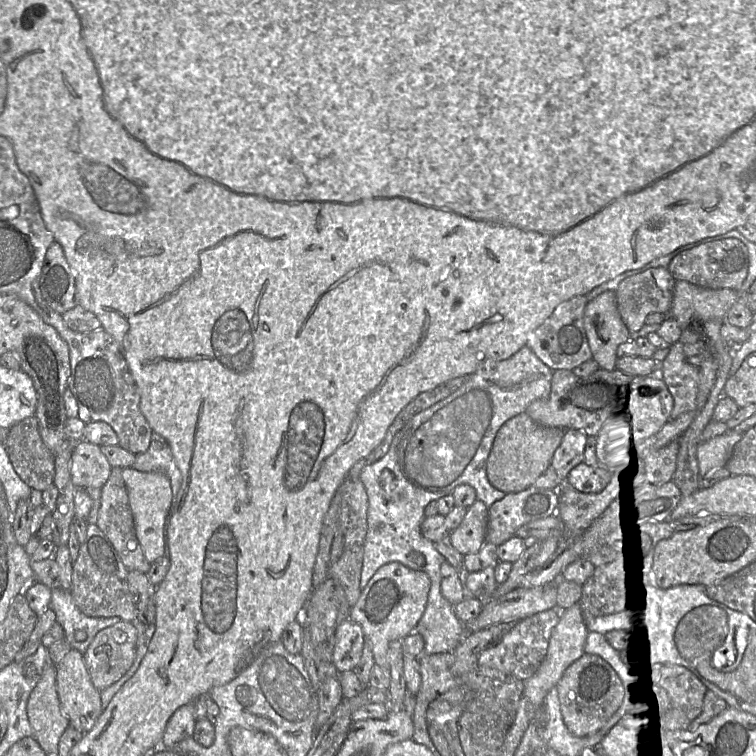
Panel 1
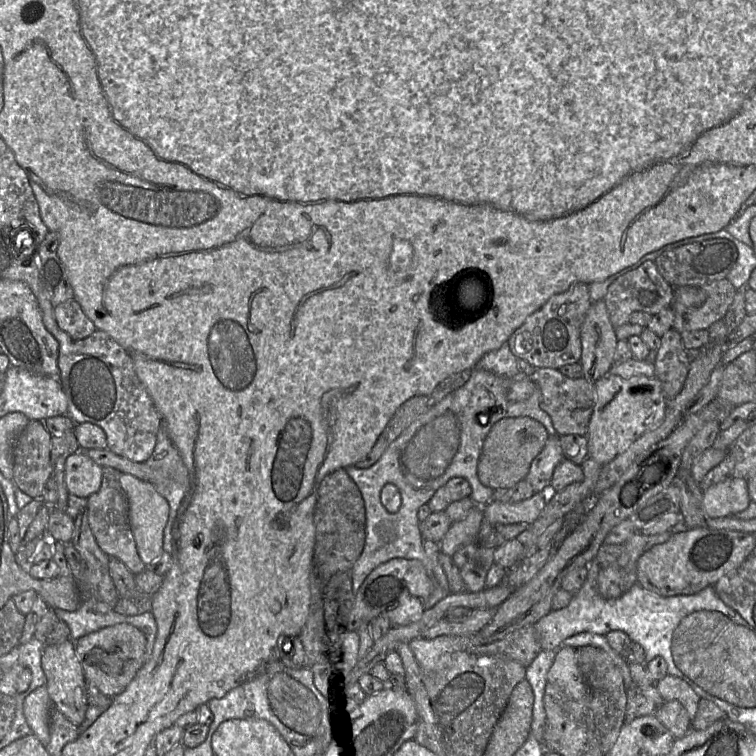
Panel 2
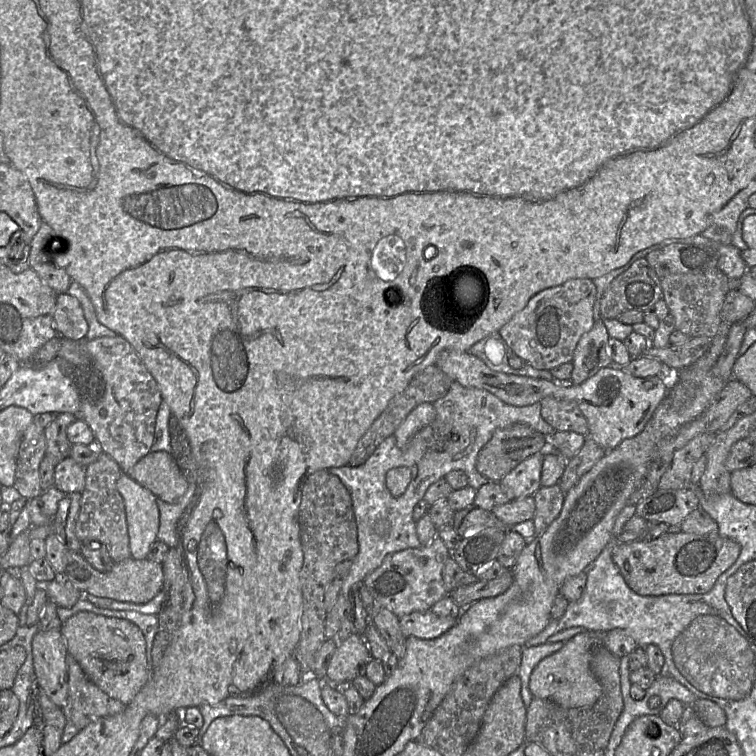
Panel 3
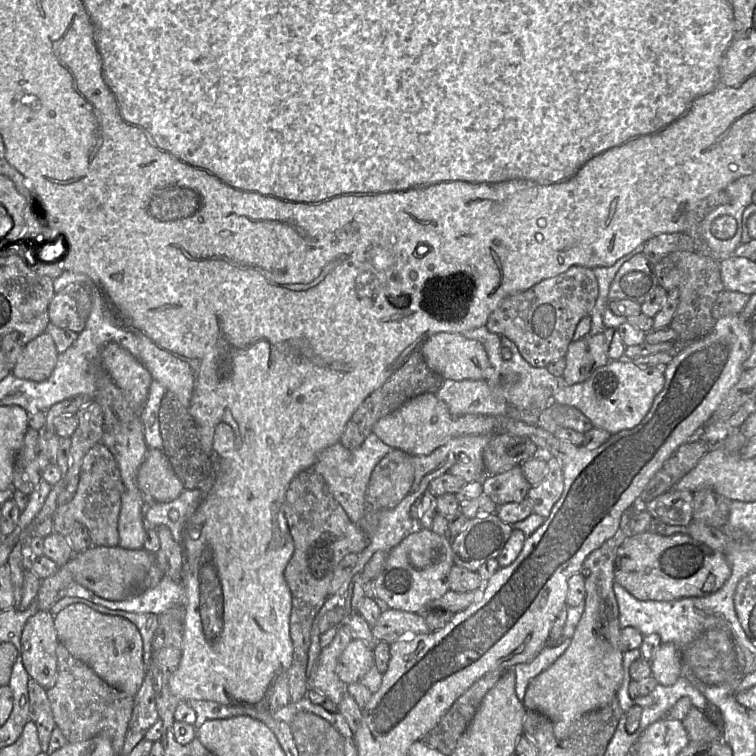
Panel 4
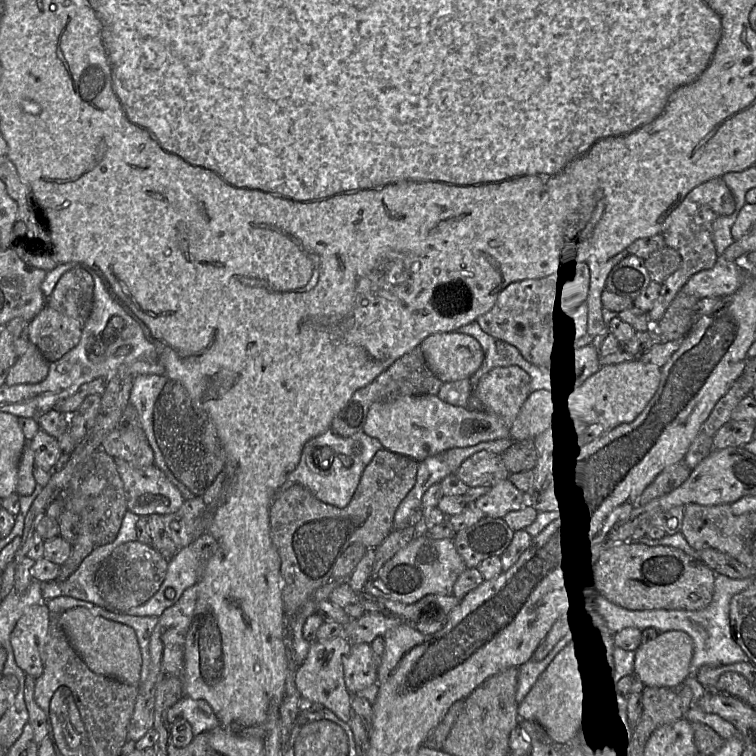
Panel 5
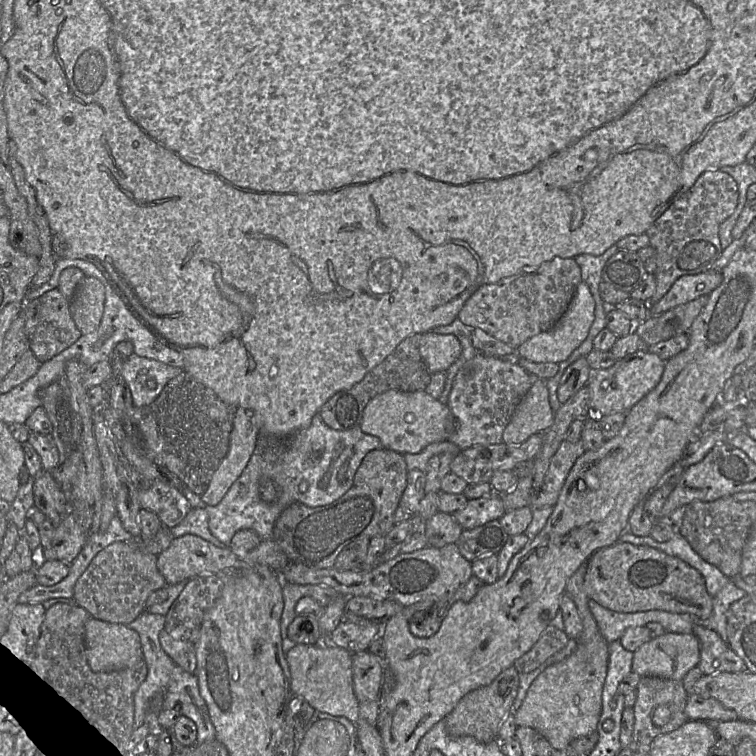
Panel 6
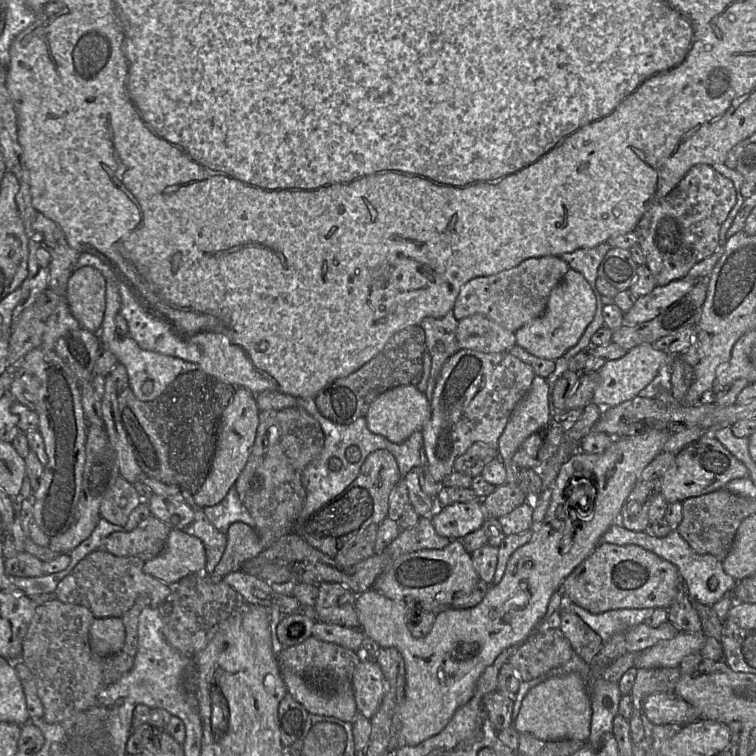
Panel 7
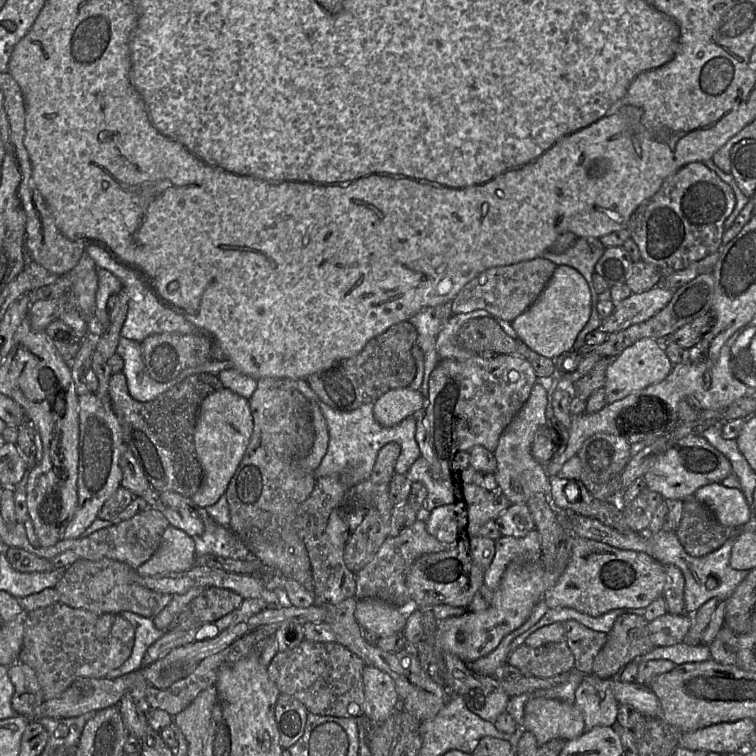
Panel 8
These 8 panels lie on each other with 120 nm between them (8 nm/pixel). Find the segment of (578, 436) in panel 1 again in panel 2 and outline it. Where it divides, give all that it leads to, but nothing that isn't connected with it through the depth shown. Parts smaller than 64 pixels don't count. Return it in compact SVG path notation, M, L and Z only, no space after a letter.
M557 434L549 435L544 448L531 463L525 480L535 493L550 492L554 469L564 459L559 437Z

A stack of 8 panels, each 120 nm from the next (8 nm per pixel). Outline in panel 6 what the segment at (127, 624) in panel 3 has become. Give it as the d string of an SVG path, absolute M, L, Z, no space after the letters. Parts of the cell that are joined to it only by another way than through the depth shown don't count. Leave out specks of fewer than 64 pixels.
M90 617L85 623L84 641L93 672L123 670L142 660L139 635L125 624Z

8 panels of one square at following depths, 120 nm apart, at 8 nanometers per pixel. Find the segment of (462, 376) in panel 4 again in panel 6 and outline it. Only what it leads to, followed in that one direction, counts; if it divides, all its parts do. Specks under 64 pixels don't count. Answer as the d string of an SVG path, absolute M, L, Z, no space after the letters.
M426 332L420 340L421 355L430 373L446 372L462 352L460 341L453 334Z

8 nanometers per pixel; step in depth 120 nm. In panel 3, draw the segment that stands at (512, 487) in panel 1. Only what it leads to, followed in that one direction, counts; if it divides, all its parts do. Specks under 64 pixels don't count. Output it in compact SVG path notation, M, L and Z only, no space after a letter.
M524 424L495 431L480 450L476 468L489 482L500 482L518 464L548 449L548 438Z

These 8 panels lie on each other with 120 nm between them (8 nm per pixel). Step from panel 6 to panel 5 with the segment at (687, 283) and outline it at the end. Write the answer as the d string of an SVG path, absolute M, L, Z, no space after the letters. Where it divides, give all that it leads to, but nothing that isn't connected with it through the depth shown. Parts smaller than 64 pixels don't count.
M718 256L711 269L702 270L691 276L680 291L698 299L722 298L735 293L746 277L746 272L735 261L727 261Z

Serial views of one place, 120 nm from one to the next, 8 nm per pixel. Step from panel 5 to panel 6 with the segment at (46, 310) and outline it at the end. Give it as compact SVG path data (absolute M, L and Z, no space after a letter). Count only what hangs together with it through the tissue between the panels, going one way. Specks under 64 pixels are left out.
M58 288L39 299L39 323L30 338L30 349L43 364L72 346L81 336L70 314L69 300Z

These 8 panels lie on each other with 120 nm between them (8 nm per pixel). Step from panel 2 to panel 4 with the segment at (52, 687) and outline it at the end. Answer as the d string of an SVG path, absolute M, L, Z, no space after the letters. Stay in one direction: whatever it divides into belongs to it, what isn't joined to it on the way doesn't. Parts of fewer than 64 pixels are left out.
M38 610L23 628L20 656L30 678L47 690L57 681L58 644L54 616L49 611Z

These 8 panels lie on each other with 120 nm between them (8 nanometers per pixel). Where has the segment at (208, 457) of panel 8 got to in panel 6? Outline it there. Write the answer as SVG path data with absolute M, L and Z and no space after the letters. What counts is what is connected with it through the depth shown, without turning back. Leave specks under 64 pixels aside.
M236 408L228 452L212 474L206 490L200 496L206 505L217 505L239 478L256 450L258 436L259 430L251 412L244 408Z

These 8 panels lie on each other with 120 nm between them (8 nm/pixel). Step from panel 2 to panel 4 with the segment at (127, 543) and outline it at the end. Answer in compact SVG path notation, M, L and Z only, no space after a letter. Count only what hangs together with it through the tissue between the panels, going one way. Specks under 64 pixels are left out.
M97 443L83 457L74 497L69 503L58 506L51 518L53 532L67 536L75 524L83 524L88 529L92 546L118 546L118 520L124 489L114 456L105 445Z

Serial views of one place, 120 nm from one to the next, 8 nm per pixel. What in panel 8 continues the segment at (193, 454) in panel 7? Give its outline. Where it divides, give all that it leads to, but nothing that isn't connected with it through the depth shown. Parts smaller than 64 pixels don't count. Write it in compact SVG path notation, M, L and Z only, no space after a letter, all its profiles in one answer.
M124 373L112 374L109 395L112 409L123 429L124 442L157 492L175 492L190 498L200 488L203 470L194 444L200 406L208 395L223 388L218 376L199 373L187 377L152 401L139 402L130 396Z

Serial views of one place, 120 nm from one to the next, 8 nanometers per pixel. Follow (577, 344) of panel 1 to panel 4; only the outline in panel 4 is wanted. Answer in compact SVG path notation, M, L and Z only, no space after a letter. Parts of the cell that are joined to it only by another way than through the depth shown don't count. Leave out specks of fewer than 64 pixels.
M573 266L523 292L506 297L490 314L486 328L512 341L531 366L546 367L565 357L578 323L590 316L597 296L598 284L592 269Z

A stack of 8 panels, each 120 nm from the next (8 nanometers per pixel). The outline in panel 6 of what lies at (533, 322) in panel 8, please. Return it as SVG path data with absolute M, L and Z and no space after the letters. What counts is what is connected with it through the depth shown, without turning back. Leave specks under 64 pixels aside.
M581 281L576 288L573 299L567 311L556 323L556 325L545 332L541 332L522 343L516 354L519 358L525 358L535 363L560 363L567 360L575 349L577 349L588 336L589 330L595 319L595 300L589 286Z

